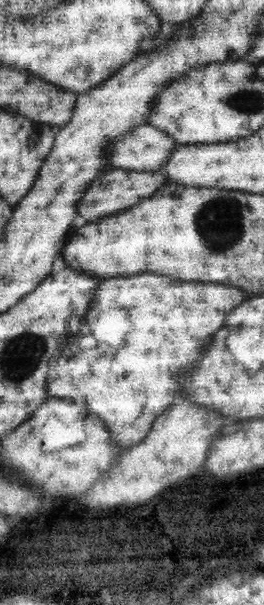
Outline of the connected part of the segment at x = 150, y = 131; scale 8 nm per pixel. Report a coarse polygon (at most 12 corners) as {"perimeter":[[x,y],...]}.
{"perimeter":[[138,125],[104,149],[108,169],[158,171],[177,144]]}

